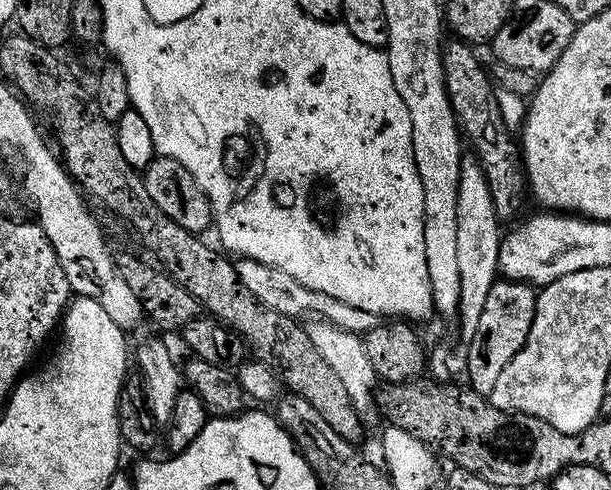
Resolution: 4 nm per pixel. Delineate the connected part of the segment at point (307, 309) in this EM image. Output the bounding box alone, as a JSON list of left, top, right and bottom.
[237,258,379,335]

